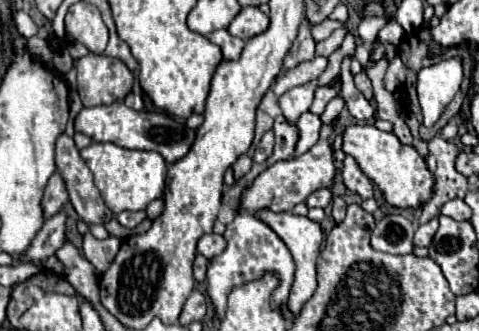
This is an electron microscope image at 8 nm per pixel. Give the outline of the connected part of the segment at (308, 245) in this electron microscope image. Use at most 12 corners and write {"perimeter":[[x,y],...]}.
{"perimeter":[[258,210],[296,262],[290,310],[316,290],[320,224],[290,212]]}

